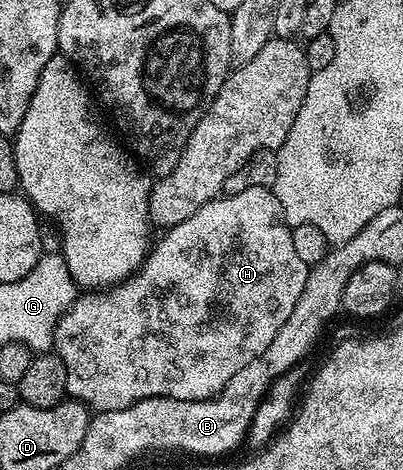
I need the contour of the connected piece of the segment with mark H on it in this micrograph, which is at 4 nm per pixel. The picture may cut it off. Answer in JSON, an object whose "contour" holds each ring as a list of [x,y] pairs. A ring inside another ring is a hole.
{"contour":[[[247,187],[247,191],[239,191],[239,195],[216,197],[213,201],[203,203],[203,207],[199,207],[199,211],[191,215],[191,219],[183,219],[183,223],[164,230],[163,236],[165,238],[158,245],[156,242],[150,248],[148,257],[137,272],[118,285],[111,285],[100,291],[82,292],[69,306],[69,310],[61,314],[55,327],[53,349],[67,367],[67,394],[72,400],[82,401],[97,413],[119,411],[152,397],[170,397],[184,401],[205,401],[209,397],[216,397],[242,367],[247,367],[251,359],[259,359],[259,355],[263,355],[263,351],[271,347],[271,339],[279,335],[279,327],[287,323],[291,311],[295,311],[295,303],[299,303],[299,295],[303,295],[303,287],[307,287],[310,266],[305,265],[294,250],[292,228],[285,224],[285,219],[281,216],[281,204],[272,189]]]}

